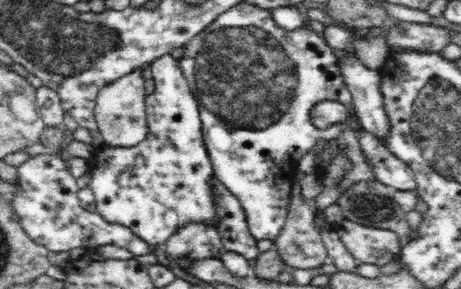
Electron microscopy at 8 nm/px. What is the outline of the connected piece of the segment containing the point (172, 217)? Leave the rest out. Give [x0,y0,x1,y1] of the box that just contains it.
[88,55,222,250]

